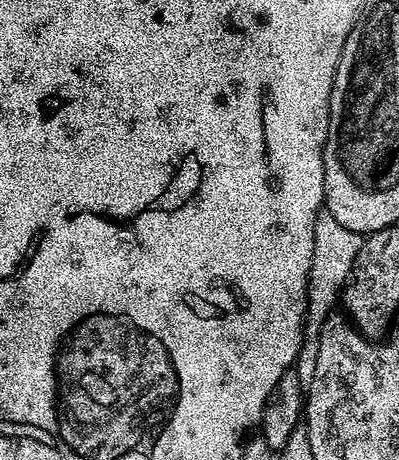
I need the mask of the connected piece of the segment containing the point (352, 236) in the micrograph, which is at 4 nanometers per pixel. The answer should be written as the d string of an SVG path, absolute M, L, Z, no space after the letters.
M321 214L313 226L313 266L309 266L309 282L307 283L307 319L305 321L306 343L299 352L297 373L300 382L306 386L313 378L313 370L317 366L317 346L319 331L328 316L336 311L341 300L341 289L346 286L349 274L353 270L353 262L361 250L364 237L360 233L341 226L337 218Z

